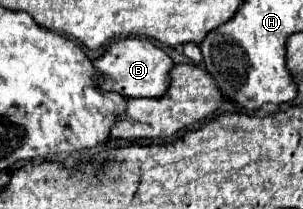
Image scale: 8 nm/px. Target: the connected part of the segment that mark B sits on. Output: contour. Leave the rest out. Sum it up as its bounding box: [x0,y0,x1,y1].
[92,37,172,97]

